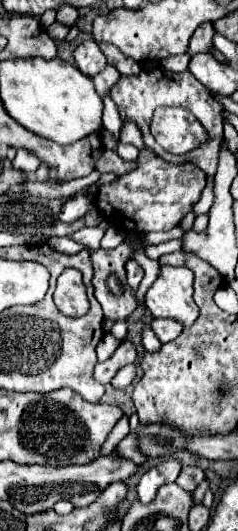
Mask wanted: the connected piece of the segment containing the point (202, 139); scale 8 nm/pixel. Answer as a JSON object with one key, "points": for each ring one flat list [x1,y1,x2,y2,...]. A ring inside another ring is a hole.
{"points":[[161,107,153,115,151,133,165,151,175,153,175,155,183,155,183,153,189,153,195,147,209,141,207,129,185,107,175,107,173,119,175,119,175,125,177,125,177,135,161,135]]}

